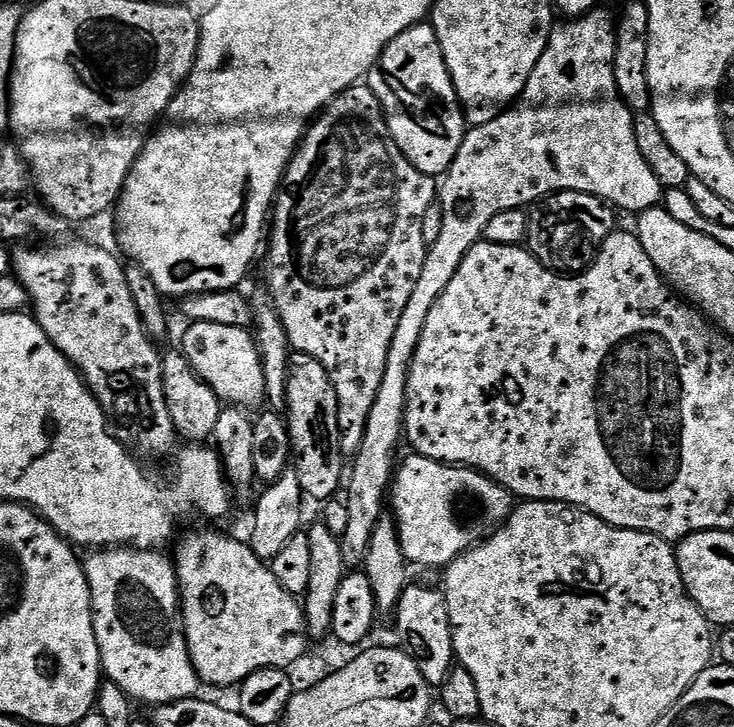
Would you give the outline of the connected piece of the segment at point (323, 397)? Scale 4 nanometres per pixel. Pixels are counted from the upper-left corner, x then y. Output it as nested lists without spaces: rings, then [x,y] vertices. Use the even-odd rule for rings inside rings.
[[[296,352],[288,366],[286,419],[292,439],[294,471],[298,474],[305,497],[319,502],[333,499],[341,491],[342,472],[346,465],[338,438],[338,398],[322,362],[304,352]]]

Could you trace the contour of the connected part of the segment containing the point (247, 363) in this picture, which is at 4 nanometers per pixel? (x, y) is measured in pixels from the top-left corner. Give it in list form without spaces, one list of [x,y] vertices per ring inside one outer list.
[[[214,322],[189,323],[187,327],[182,345],[184,357],[210,386],[210,390],[218,394],[220,401],[245,410],[252,410],[255,404],[263,405],[266,400],[266,378],[255,335],[247,328],[214,326]]]

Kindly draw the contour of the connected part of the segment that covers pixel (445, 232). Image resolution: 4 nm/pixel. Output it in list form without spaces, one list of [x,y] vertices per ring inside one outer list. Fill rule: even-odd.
[[[604,11],[587,12],[585,16],[565,19],[565,24],[557,23],[553,27],[546,50],[542,58],[538,58],[538,66],[534,66],[520,99],[501,112],[498,118],[469,127],[454,162],[442,177],[438,188],[438,207],[444,212],[442,234],[438,234],[438,242],[430,245],[428,257],[422,266],[422,275],[418,277],[418,286],[414,286],[414,294],[410,294],[410,302],[406,302],[406,310],[402,310],[402,318],[398,318],[398,330],[394,330],[390,354],[386,360],[386,374],[382,376],[382,386],[378,388],[374,410],[370,410],[370,418],[366,422],[362,446],[350,464],[353,477],[346,488],[350,518],[346,521],[346,534],[340,537],[345,569],[356,570],[363,565],[370,550],[370,538],[374,538],[374,530],[386,512],[386,501],[398,468],[396,451],[405,435],[408,371],[418,350],[422,330],[426,330],[426,317],[434,307],[434,302],[438,302],[442,290],[450,286],[450,278],[458,274],[462,258],[466,258],[475,244],[481,243],[486,222],[490,222],[494,214],[502,214],[502,210],[527,209],[537,200],[551,196],[554,192],[585,192],[611,204],[621,213],[639,214],[661,203],[662,189],[658,178],[654,178],[654,170],[646,166],[646,158],[642,158],[642,150],[638,150],[638,138],[634,138],[634,113],[620,97],[616,85],[614,54],[617,25],[614,20],[612,24],[611,14]]]

